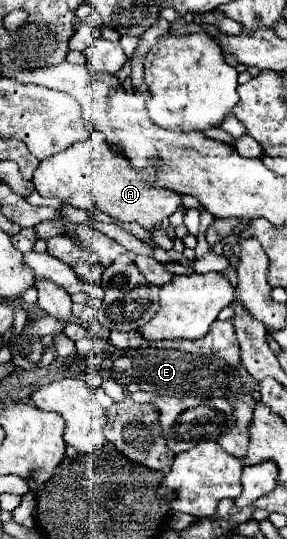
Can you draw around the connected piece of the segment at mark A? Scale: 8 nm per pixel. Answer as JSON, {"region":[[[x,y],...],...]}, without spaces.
{"region":[[[93,131],[85,143],[75,143],[43,161],[33,175],[33,185],[43,197],[57,197],[77,209],[99,209],[117,221],[135,221],[145,229],[185,209],[181,195],[155,185],[155,171],[135,171],[133,165],[107,143],[105,135]]]}

